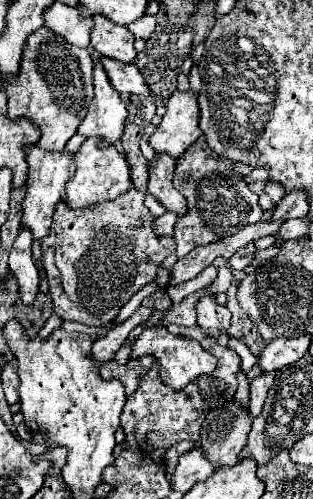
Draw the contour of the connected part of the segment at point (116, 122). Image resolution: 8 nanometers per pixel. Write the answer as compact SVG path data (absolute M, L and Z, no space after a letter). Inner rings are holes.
M99 60L95 62L93 68L93 86L95 86L95 96L77 132L83 134L85 138L101 136L103 146L107 146L121 138L127 110L123 100L119 98L119 92L109 84L107 74L103 72L103 64L99 64Z

